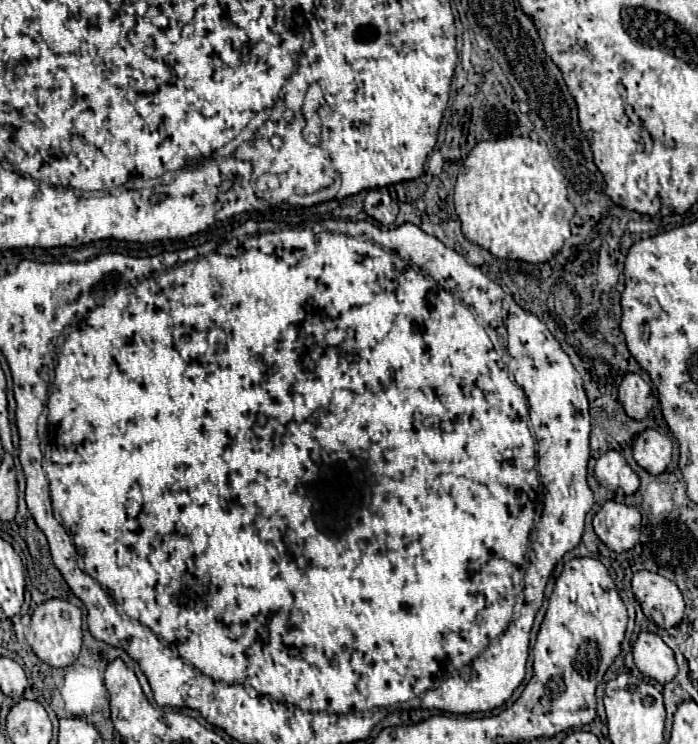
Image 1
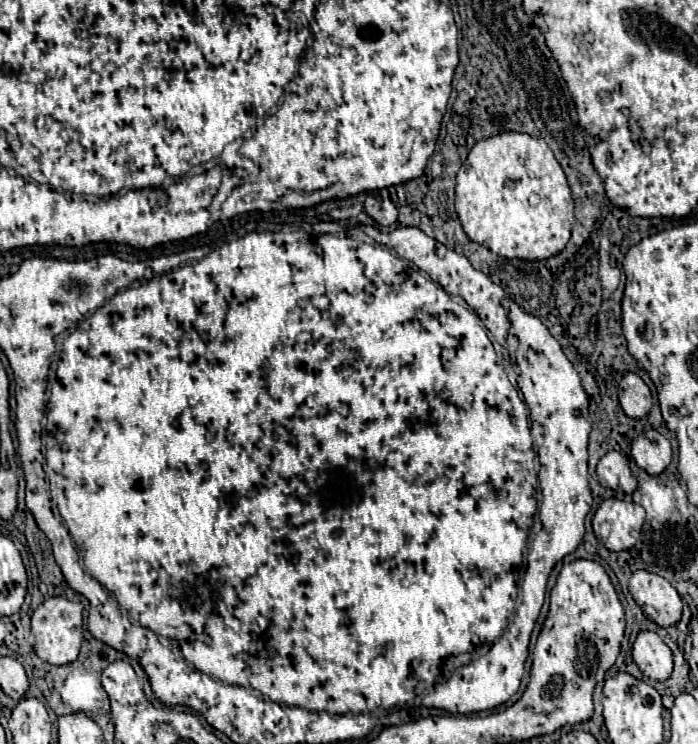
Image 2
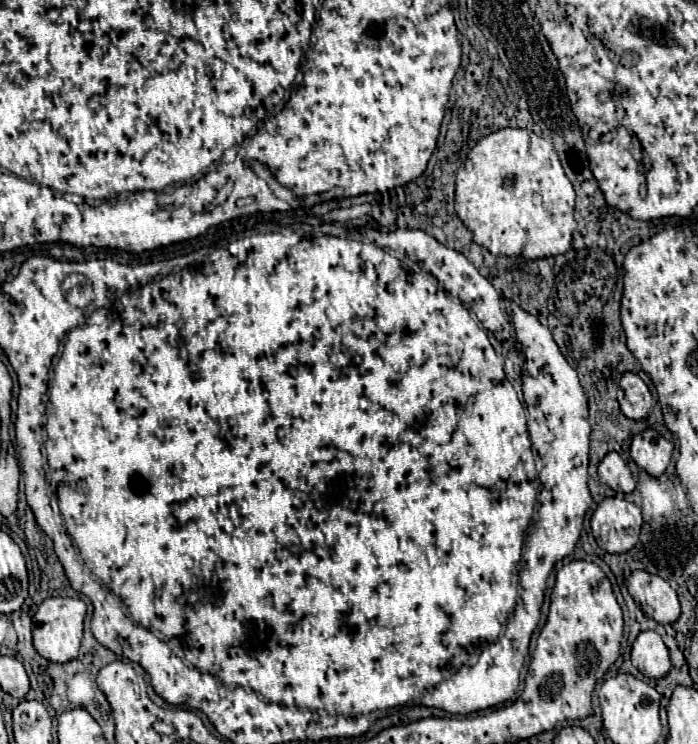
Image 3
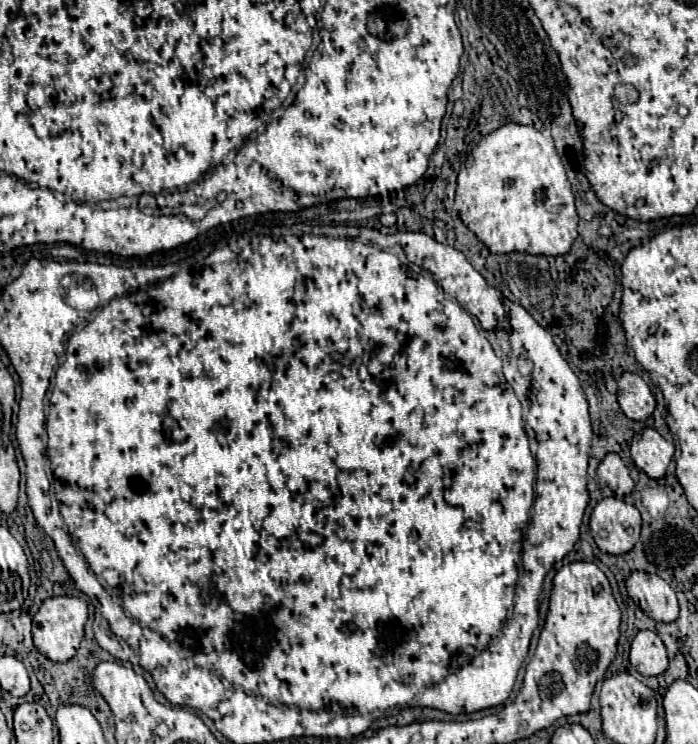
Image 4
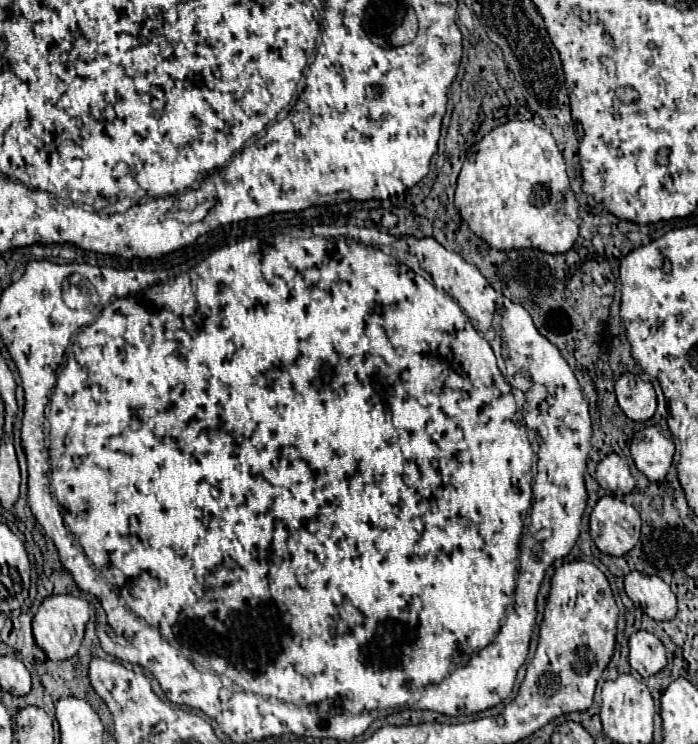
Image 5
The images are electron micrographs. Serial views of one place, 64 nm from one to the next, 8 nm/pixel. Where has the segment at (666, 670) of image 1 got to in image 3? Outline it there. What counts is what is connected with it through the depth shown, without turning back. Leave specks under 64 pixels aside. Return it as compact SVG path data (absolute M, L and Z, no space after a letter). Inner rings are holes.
M654 630L640 632L632 644L632 664L646 678L662 678L670 670L668 648Z

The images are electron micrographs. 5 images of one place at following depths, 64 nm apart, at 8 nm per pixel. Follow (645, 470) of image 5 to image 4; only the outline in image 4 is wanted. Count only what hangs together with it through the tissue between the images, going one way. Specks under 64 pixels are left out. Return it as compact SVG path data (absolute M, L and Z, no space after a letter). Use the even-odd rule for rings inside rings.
M644 428L640 440L632 440L630 450L634 464L654 480L666 474L674 456L674 444L664 440L654 428Z

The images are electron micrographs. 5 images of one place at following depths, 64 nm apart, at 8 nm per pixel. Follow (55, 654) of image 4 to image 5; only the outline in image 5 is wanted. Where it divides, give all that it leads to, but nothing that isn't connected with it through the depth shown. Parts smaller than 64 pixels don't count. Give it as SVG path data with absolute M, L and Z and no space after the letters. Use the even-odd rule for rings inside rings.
M52 594L44 598L40 604L34 620L32 620L32 630L34 630L34 640L36 644L46 652L50 660L68 660L72 658L84 638L84 628L90 618L90 606L84 598L72 596L72 594Z

